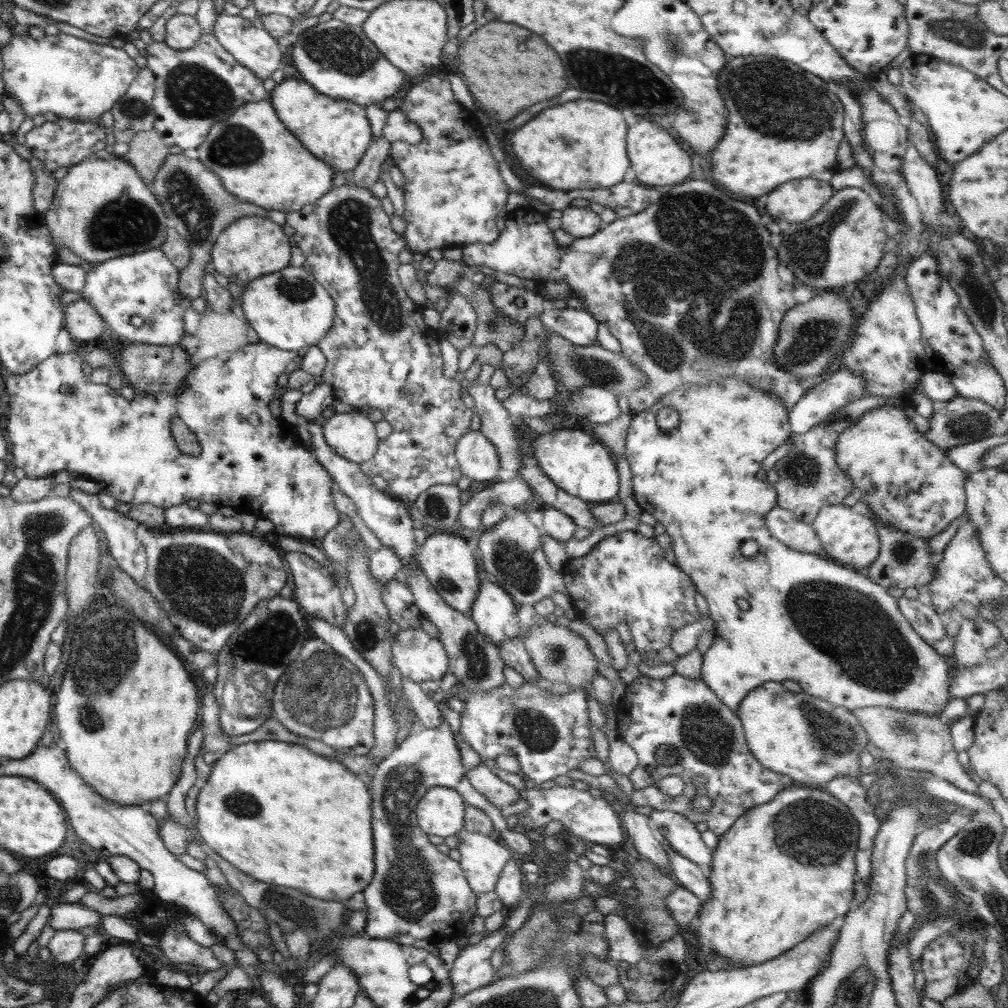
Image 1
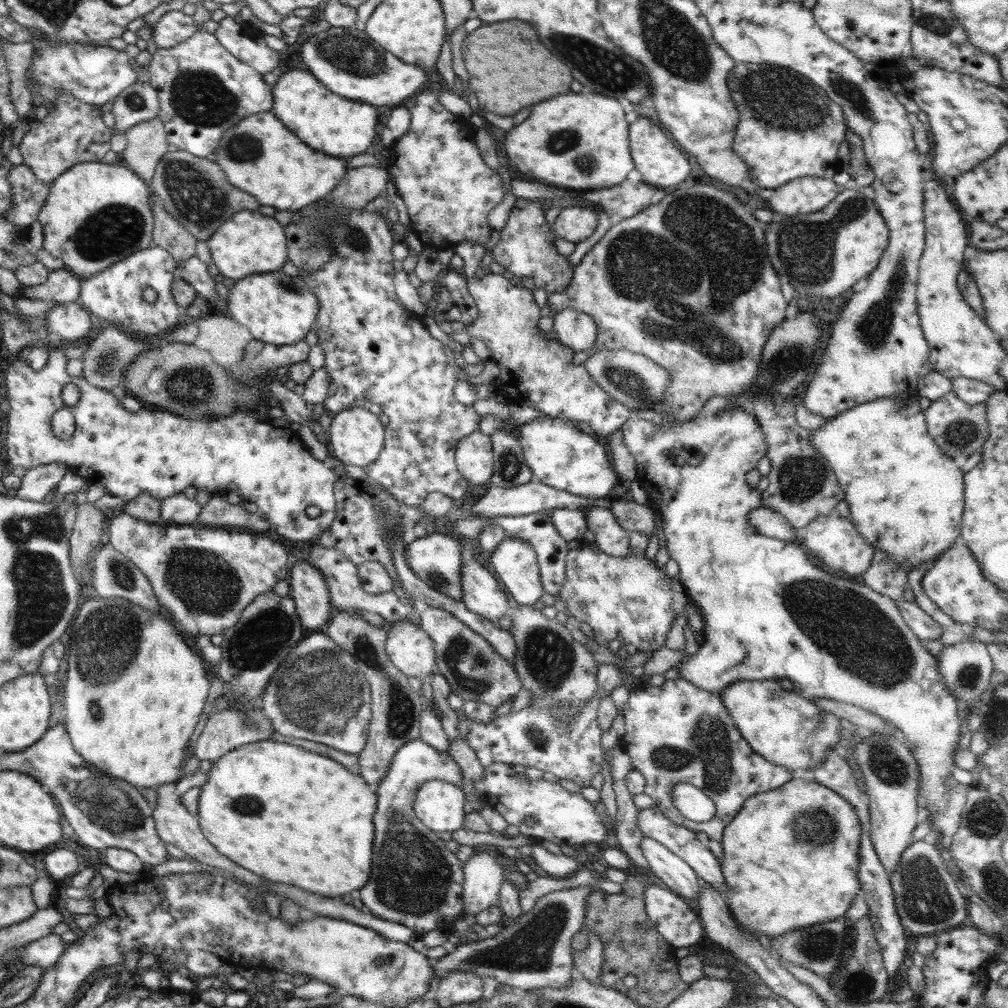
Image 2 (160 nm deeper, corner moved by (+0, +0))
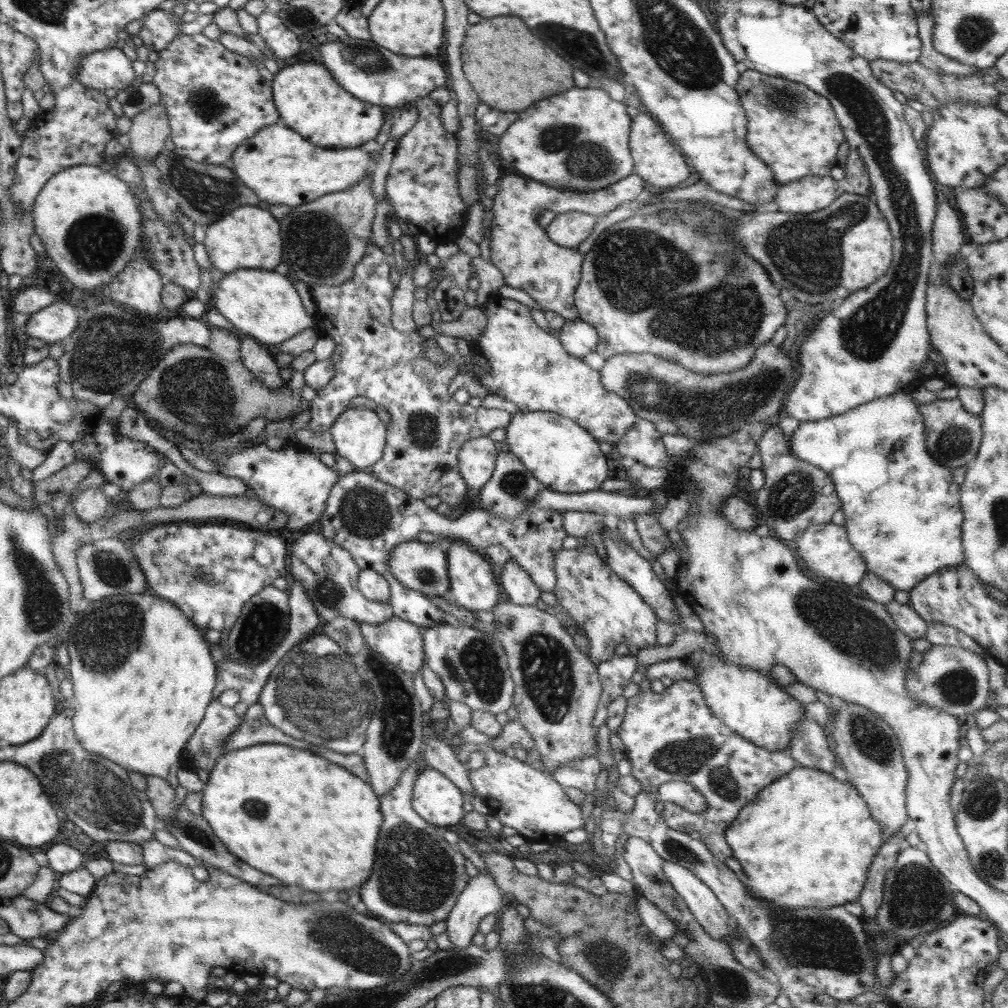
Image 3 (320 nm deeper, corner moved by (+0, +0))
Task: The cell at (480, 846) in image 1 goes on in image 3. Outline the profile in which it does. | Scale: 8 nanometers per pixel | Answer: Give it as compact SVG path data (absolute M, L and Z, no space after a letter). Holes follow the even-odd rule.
M479 873L469 879L466 888L458 896L455 906L448 914L446 931L453 949L464 949L472 943L480 922L490 914L504 909L504 892L488 873Z

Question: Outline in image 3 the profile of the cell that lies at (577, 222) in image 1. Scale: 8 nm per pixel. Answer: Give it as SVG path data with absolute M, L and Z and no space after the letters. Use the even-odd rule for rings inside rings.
M570 211L557 214L545 229L557 245L574 249L593 232L599 217L586 212Z

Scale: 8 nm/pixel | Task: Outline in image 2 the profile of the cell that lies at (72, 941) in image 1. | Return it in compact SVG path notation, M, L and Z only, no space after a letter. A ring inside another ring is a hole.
M54 934L34 940L22 948L18 954L18 960L21 960L27 966L40 966L42 969L56 964L58 958L62 956L68 944L62 942L61 936Z

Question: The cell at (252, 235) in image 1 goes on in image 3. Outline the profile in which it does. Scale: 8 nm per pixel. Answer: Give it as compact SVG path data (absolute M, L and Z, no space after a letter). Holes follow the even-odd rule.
M250 205L239 206L206 227L206 240L203 244L213 266L224 273L234 272L236 269L274 271L274 268L283 262L283 242L278 226L279 222L276 222L268 209Z

